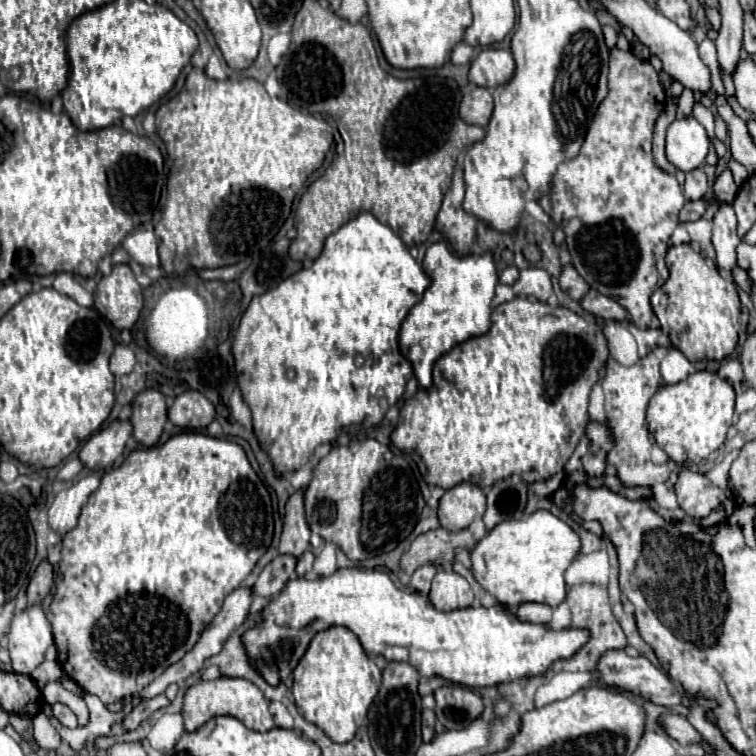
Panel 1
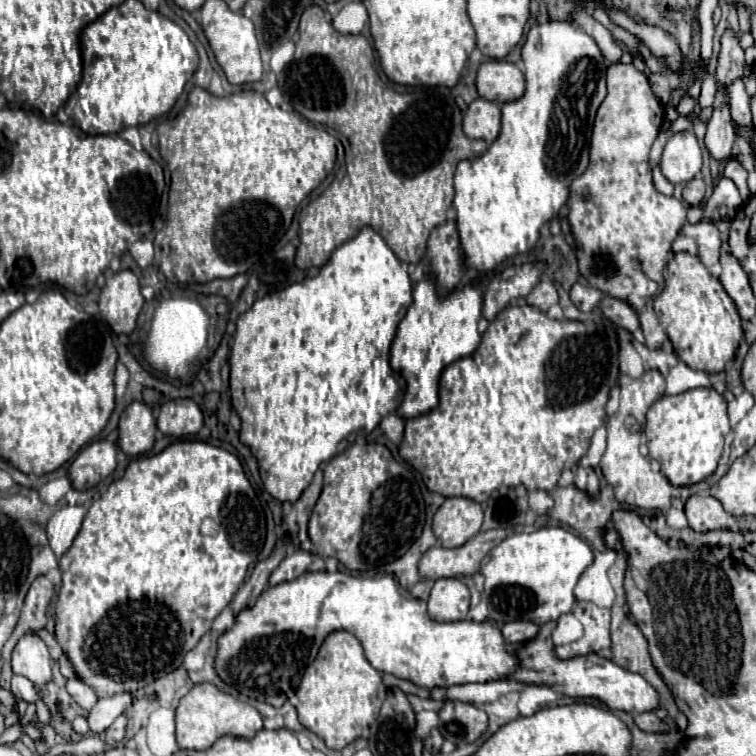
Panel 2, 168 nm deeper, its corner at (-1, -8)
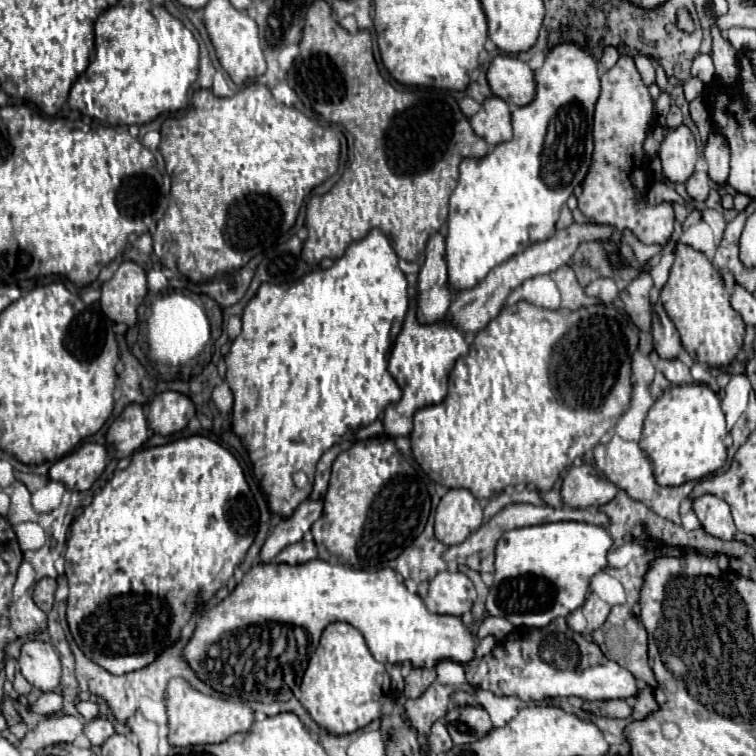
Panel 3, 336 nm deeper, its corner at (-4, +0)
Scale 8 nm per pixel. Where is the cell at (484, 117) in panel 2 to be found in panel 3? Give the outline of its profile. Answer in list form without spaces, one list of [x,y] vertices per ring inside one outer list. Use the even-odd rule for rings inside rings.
[[[488,98],[482,102],[478,114],[470,118],[472,130],[484,138],[490,146],[502,144],[512,138],[512,122],[510,122],[510,108],[502,98]]]

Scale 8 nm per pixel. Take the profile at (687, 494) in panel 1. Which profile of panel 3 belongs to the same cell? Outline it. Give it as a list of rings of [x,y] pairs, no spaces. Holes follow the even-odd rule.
[[[704,494],[694,500],[694,512],[708,534],[718,536],[720,540],[736,540],[738,530],[732,522],[730,506],[722,498]]]

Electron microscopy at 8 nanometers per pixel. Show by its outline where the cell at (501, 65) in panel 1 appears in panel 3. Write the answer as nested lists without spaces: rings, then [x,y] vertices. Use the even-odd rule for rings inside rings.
[[[500,54],[488,68],[492,94],[506,100],[512,108],[526,106],[536,96],[536,80],[530,66],[514,56]]]

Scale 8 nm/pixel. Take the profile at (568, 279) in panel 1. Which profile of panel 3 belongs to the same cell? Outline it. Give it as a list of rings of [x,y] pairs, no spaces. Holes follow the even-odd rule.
[[[598,278],[586,286],[586,294],[602,300],[604,304],[612,304],[618,298],[620,290],[612,278]]]

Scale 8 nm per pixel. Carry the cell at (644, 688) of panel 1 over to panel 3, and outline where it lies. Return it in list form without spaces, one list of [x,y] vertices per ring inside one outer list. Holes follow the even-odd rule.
[[[556,618],[546,628],[514,628],[478,664],[470,666],[470,684],[490,690],[496,696],[516,696],[524,702],[556,696],[576,696],[582,700],[632,698],[638,692],[636,678],[608,660],[594,642],[568,628],[564,618]]]

